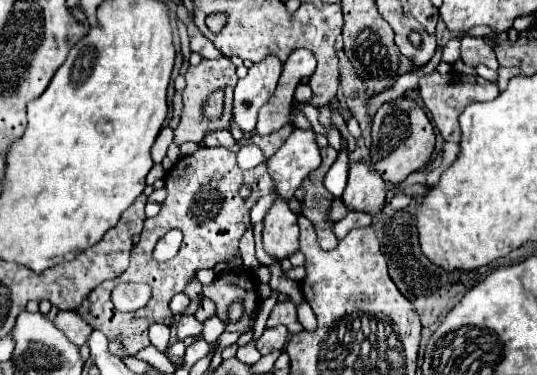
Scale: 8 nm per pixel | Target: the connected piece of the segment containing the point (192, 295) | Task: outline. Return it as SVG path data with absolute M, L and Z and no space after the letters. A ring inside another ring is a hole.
M193 278L189 282L189 286L187 286L187 290L183 290L183 294L187 294L191 302L199 302L203 298L203 294L201 294L201 282L197 278Z

